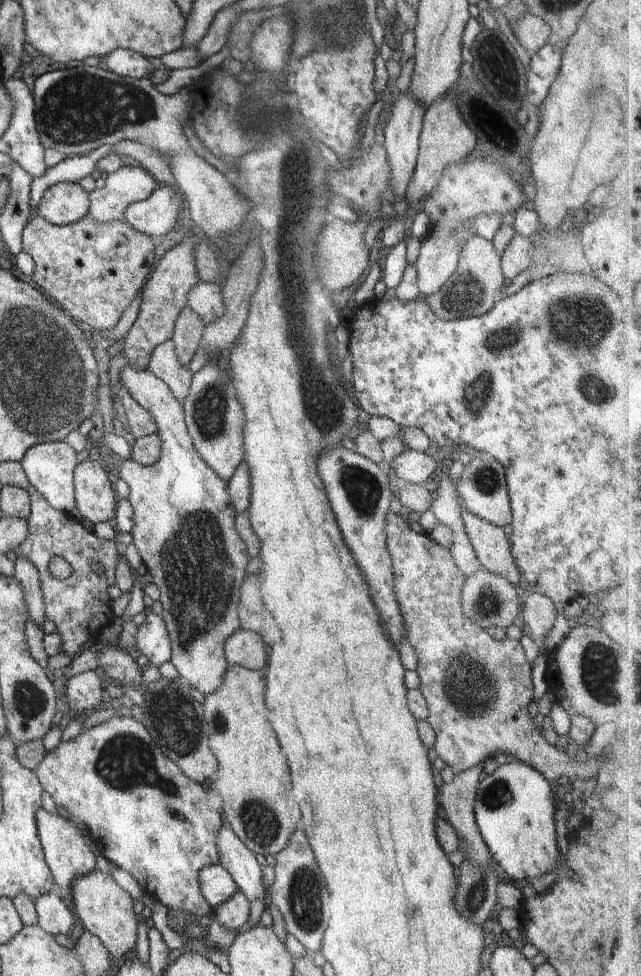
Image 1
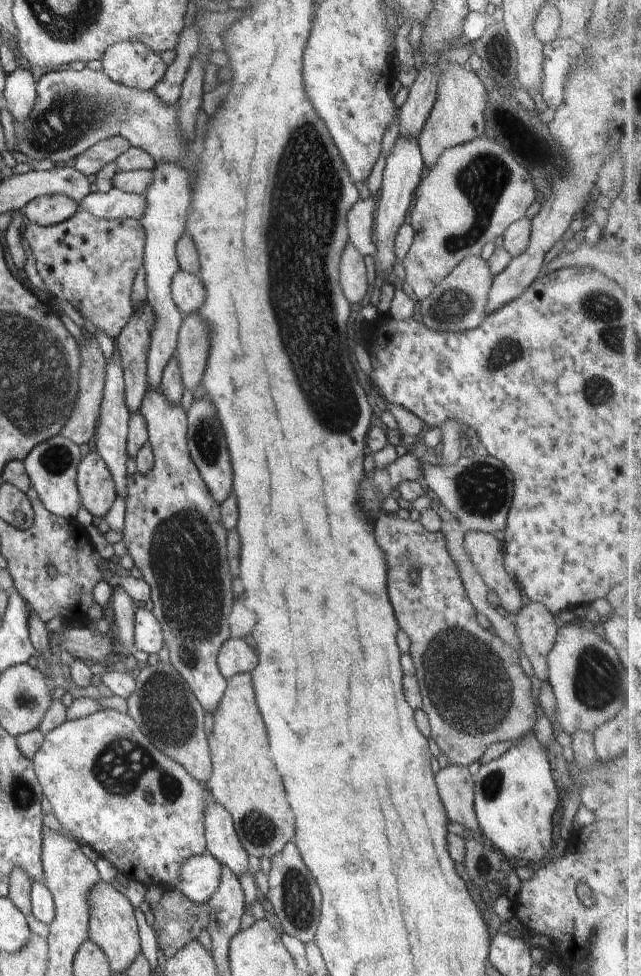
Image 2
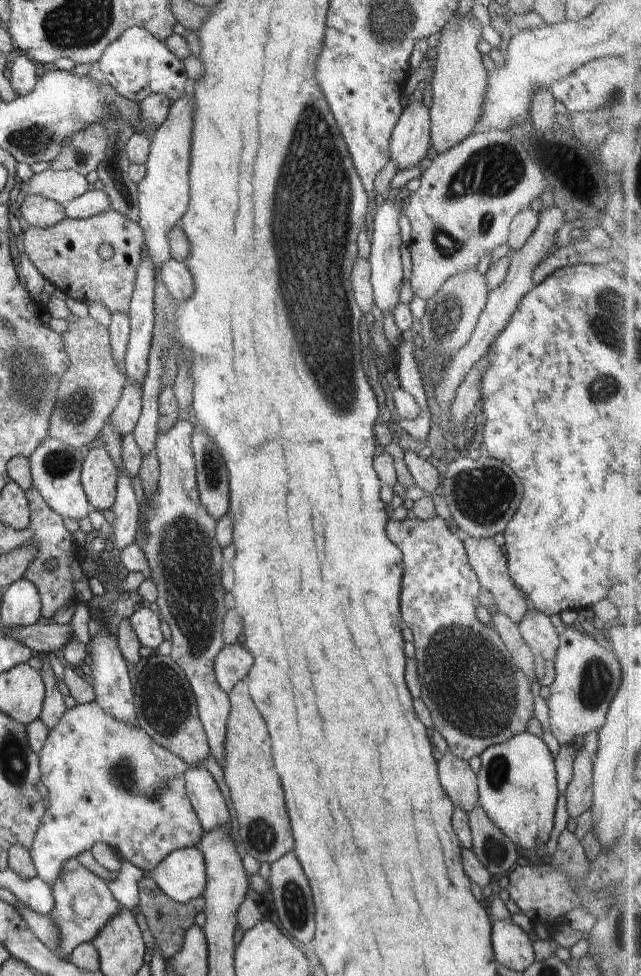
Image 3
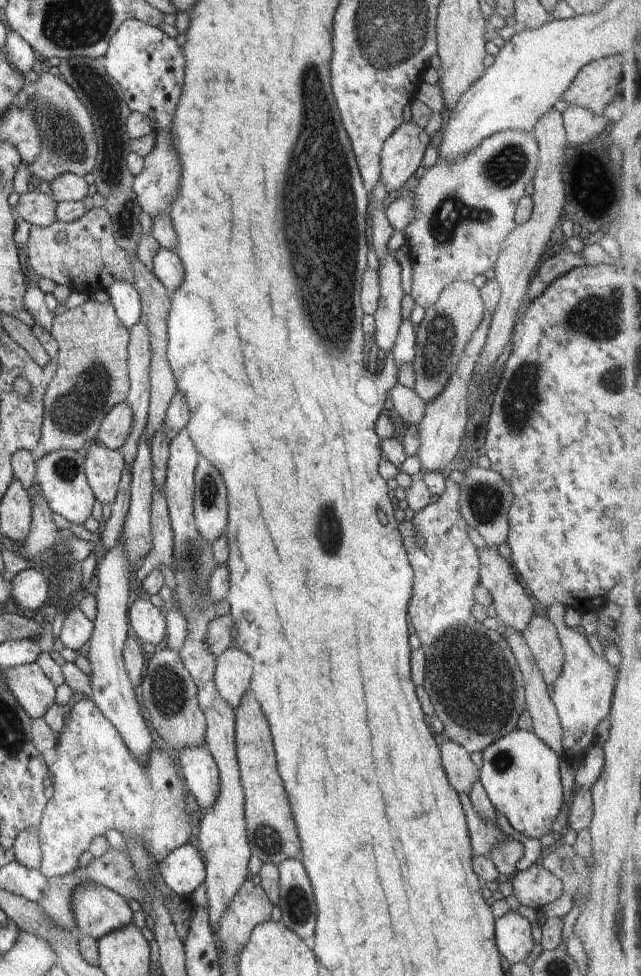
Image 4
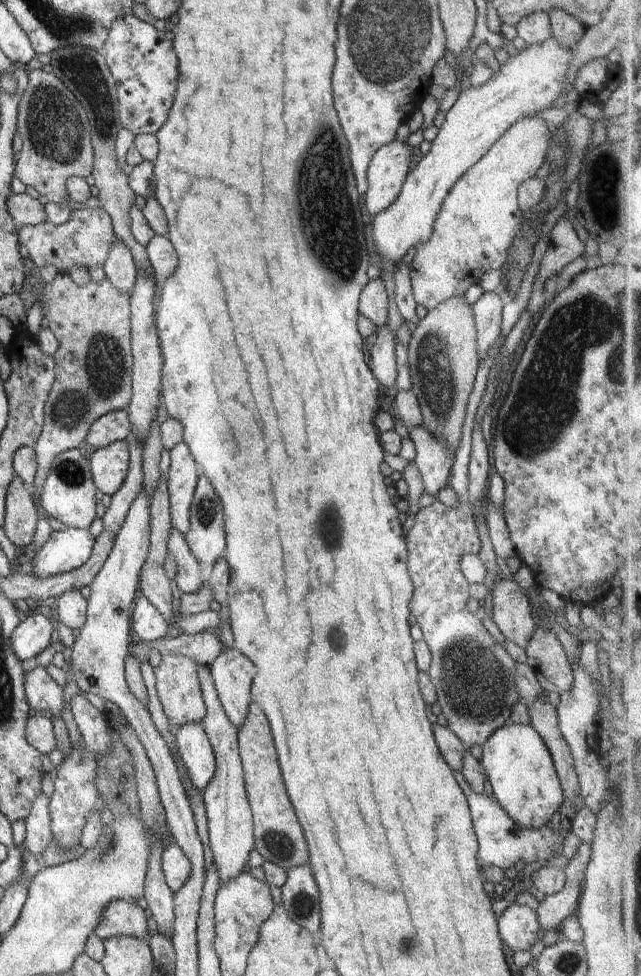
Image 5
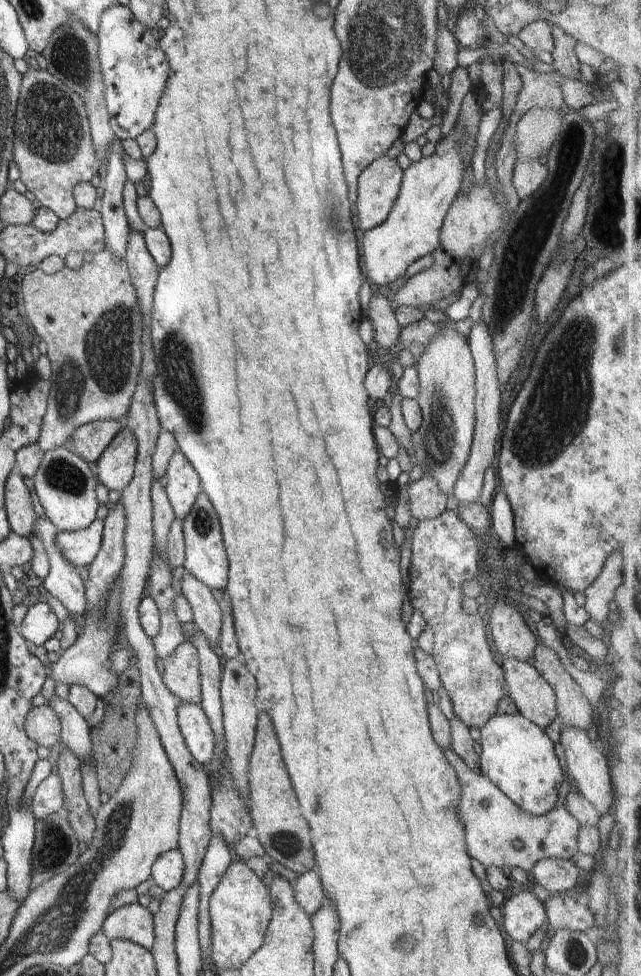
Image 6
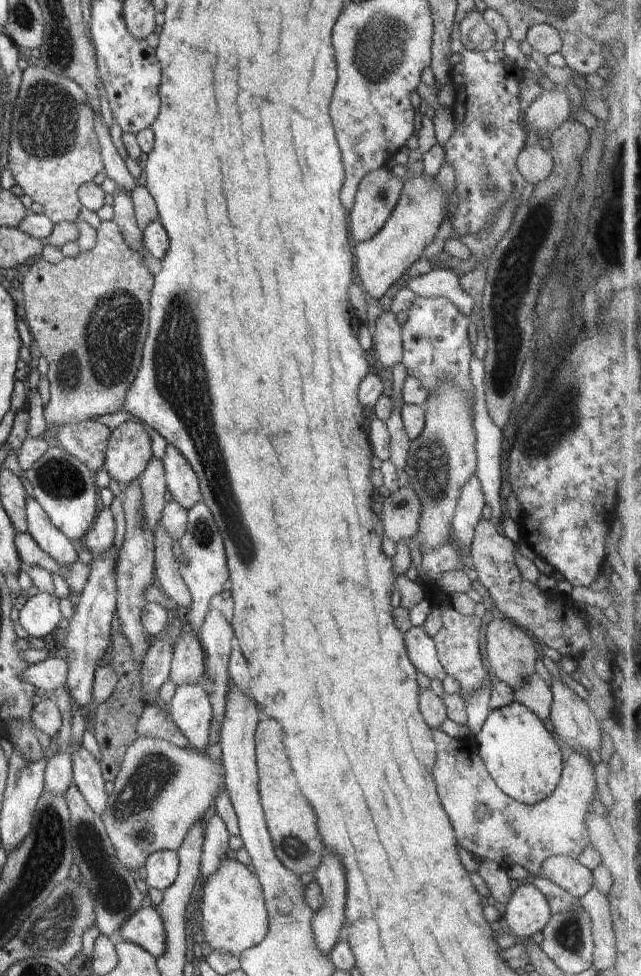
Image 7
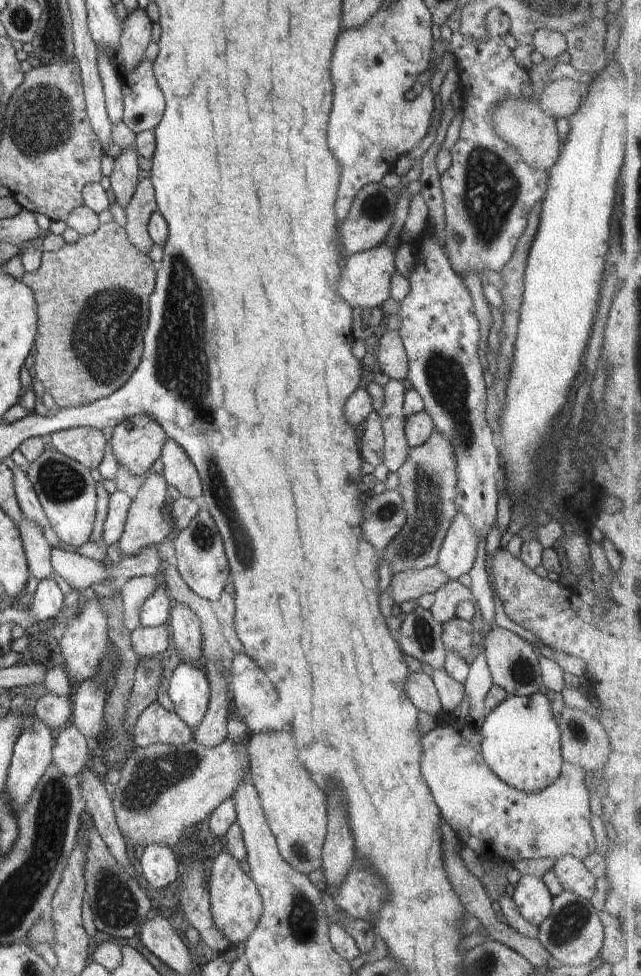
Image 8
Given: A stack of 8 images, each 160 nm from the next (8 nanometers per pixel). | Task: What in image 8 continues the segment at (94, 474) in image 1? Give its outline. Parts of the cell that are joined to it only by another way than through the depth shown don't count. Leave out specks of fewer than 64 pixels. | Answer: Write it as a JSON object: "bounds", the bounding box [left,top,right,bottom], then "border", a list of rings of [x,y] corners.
{"bounds":[110,414,168,475],"border":[[[140,414],[115,427],[110,438],[112,455],[131,475],[147,475],[162,456],[168,436],[154,418]]]}

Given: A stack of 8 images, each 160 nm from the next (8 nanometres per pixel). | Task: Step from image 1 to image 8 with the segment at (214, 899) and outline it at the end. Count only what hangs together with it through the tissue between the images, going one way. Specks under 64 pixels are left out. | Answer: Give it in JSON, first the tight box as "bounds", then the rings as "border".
{"bounds":[140,844,178,890],"border":[[[150,844],[140,858],[142,874],[150,886],[157,890],[174,887],[178,878],[178,863],[174,852],[165,845]]]}

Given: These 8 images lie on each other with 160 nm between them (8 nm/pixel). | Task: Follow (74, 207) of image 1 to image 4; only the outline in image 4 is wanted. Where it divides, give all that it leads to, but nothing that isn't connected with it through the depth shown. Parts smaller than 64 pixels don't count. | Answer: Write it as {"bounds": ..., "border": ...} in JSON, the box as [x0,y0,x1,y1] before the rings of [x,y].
{"bounds":[16,191,57,228],"border":[[[28,191],[20,195],[16,213],[30,224],[46,228],[57,221],[55,206],[56,202],[41,191]]]}

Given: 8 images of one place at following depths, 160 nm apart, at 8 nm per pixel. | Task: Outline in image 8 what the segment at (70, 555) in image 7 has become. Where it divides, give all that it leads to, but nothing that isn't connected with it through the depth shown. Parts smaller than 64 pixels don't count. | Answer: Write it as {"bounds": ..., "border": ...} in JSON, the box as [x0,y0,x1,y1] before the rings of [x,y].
{"bounds":[12,466,62,550],"border":[[[18,466],[12,470],[12,474],[16,500],[22,510],[23,517],[28,518],[30,522],[38,522],[38,526],[44,532],[46,542],[52,546],[53,550],[62,547],[62,543],[56,538],[52,528],[50,528],[48,518],[44,516],[40,502],[35,494],[34,486],[28,479],[28,474]]]}

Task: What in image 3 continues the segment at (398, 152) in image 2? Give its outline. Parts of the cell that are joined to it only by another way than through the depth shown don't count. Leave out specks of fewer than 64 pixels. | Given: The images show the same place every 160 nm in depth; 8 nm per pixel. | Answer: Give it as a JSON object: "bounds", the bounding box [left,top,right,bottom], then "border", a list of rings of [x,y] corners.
{"bounds":[369,200,404,316],"border":[[[385,200],[382,206],[376,210],[374,216],[374,230],[372,230],[372,243],[369,264],[371,267],[371,286],[376,306],[385,316],[394,314],[394,308],[400,304],[400,290],[402,290],[403,267],[401,264],[400,247],[403,242],[399,234],[398,218],[404,214],[404,210],[396,206],[396,202]]]}

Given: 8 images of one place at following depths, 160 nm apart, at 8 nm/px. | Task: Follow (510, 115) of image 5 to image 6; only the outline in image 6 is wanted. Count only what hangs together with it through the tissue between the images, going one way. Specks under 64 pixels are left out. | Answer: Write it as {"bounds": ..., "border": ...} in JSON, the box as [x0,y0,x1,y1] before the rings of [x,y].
{"bounds":[362,125,467,288],"border":[[[455,125],[446,138],[441,138],[436,143],[434,154],[428,157],[424,156],[418,162],[410,164],[403,171],[400,195],[390,214],[388,214],[386,221],[380,226],[365,232],[362,240],[364,275],[371,284],[376,284],[379,288],[388,286],[391,282],[398,280],[400,276],[404,276],[407,268],[413,262],[431,254],[440,246],[440,230],[442,230],[446,212],[450,210],[450,206],[454,204],[459,194],[462,178],[464,178],[464,170],[467,167],[466,162],[464,162],[464,156],[462,156],[462,142],[460,142],[460,138],[462,138],[462,128]]]}

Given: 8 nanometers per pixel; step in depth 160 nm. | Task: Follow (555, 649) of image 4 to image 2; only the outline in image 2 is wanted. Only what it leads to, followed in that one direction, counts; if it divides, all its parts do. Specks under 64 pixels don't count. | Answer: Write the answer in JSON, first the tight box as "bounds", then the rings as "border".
{"bounds":[514,599,559,681],"border":[[[525,599],[514,621],[517,636],[532,666],[535,680],[547,681],[549,677],[547,656],[559,629],[554,623],[554,614],[541,602]]]}

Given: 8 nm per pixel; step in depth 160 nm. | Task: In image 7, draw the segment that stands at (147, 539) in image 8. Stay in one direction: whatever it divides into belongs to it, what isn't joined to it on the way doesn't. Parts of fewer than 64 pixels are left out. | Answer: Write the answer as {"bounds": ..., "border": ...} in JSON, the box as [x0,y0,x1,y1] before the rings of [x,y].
{"bounds":[140,457,167,530],"border":[[[152,457],[147,462],[146,470],[140,476],[141,493],[143,494],[143,509],[146,524],[153,530],[161,520],[161,514],[166,500],[164,492],[167,489],[165,470],[160,459]]]}

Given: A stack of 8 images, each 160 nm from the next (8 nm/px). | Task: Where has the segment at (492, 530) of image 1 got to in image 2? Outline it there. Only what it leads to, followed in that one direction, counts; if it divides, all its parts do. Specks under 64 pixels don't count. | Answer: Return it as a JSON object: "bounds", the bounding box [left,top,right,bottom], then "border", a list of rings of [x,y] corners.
{"bounds":[464,530,525,614],"border":[[[466,530],[464,538],[466,550],[486,586],[501,598],[504,614],[517,614],[525,597],[515,578],[506,572],[503,543],[487,532]]]}

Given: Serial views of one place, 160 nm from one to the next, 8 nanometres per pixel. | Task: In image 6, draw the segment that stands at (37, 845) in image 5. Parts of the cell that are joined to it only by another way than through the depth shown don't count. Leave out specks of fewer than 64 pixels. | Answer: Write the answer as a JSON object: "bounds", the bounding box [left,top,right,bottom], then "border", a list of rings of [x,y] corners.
{"bounds":[32,774,64,820],"border":[[[50,774],[36,788],[32,798],[32,814],[36,820],[48,818],[52,812],[62,812],[64,794],[59,774]]]}

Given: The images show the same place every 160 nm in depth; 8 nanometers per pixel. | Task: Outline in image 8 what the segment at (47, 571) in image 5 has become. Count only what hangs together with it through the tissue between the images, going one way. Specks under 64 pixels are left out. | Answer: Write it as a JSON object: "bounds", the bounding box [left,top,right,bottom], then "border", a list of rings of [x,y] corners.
{"bounds":[100,491,132,548],"border":[[[121,491],[110,495],[108,516],[104,520],[104,530],[102,530],[100,542],[106,548],[120,541],[132,501],[126,493]]]}

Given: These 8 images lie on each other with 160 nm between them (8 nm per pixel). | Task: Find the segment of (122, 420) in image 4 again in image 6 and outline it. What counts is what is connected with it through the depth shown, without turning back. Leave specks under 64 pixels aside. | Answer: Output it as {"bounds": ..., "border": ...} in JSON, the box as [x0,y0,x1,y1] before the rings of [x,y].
{"bounds":[72,420,121,463],"border":[[[116,420],[95,421],[78,427],[72,434],[75,454],[86,463],[98,463],[104,450],[121,429],[121,425]]]}

